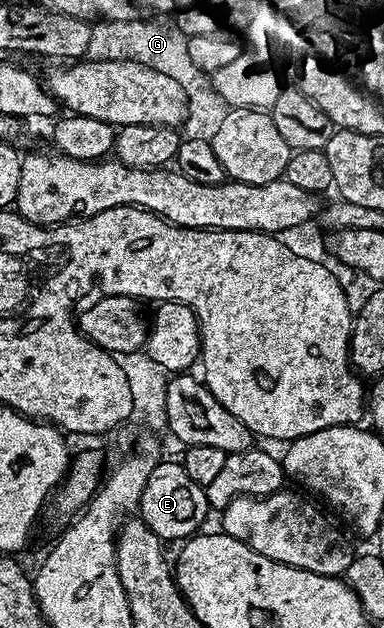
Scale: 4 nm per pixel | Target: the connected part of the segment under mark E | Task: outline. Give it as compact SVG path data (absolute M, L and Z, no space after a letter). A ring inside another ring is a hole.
M162 459L152 471L152 475L148 475L148 483L144 483L137 512L140 514L140 520L156 536L162 538L163 542L181 543L195 536L205 526L202 524L206 521L206 513L211 512L211 507L206 501L204 486L189 477L188 471L184 471L184 467L177 460Z

